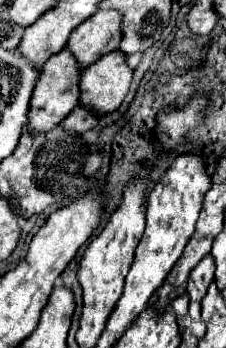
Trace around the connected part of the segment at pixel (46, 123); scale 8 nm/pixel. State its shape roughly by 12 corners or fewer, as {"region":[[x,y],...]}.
{"region":[[67,48],[35,84],[27,130],[61,124],[79,104],[79,64]]}

